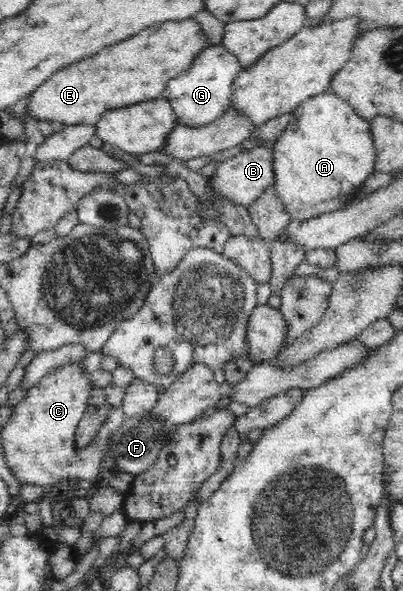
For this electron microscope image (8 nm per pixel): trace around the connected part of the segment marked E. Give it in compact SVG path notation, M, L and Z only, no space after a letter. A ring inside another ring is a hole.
M193 17L178 23L168 21L146 27L144 31L52 74L28 96L30 102L26 111L38 121L59 121L66 126L95 125L110 109L130 107L140 101L163 97L166 83L188 71L195 61L194 57L210 45L210 40Z

